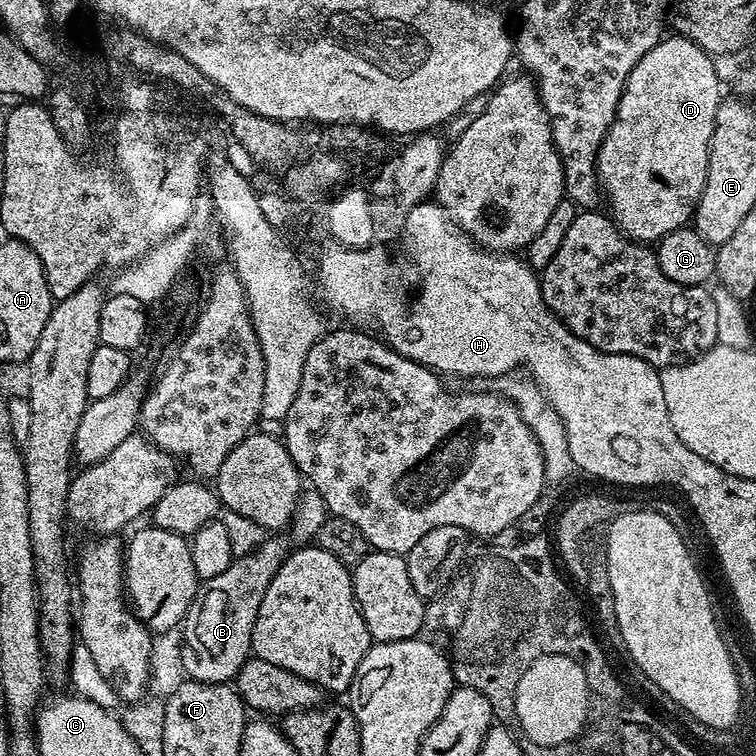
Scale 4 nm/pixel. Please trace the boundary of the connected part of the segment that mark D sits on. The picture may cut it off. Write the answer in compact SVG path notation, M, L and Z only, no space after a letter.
M668 34L626 78L616 117L596 159L596 170L606 204L608 200L612 207L610 215L631 240L658 242L666 234L685 227L695 217L696 203L706 186L708 151L722 103L716 64L717 61L690 38Z

